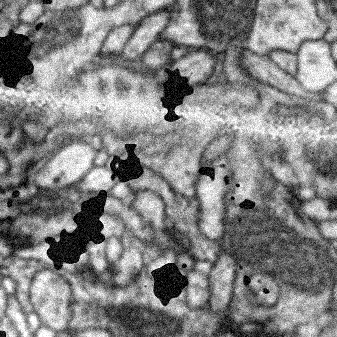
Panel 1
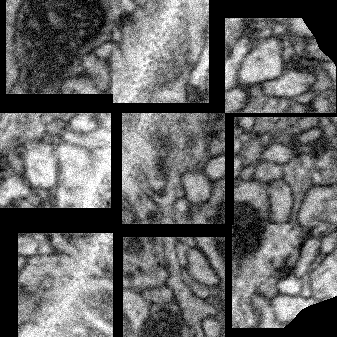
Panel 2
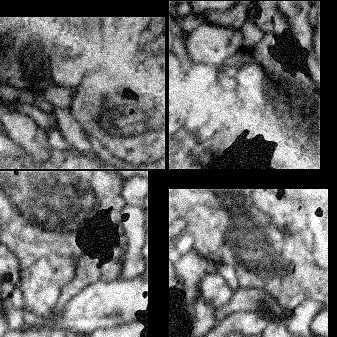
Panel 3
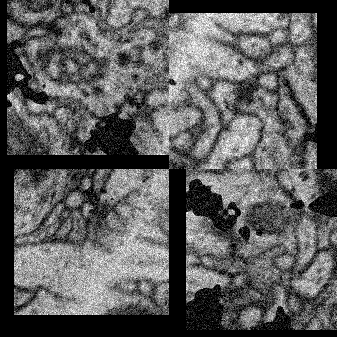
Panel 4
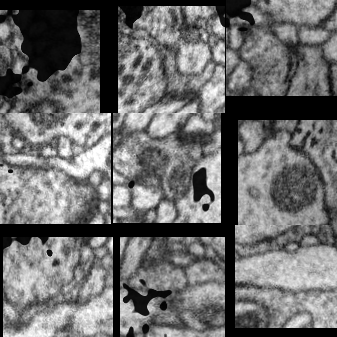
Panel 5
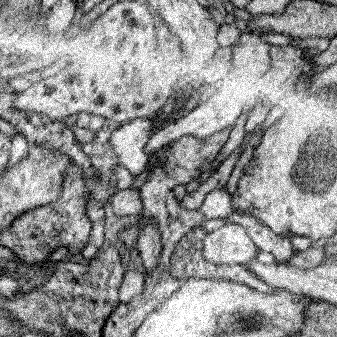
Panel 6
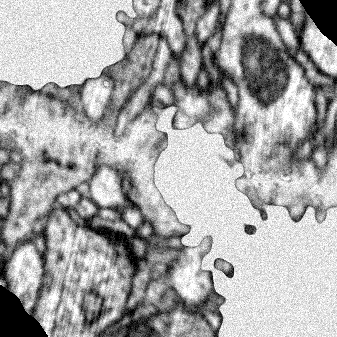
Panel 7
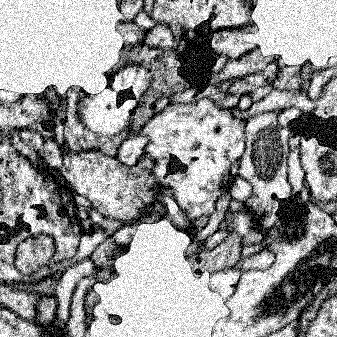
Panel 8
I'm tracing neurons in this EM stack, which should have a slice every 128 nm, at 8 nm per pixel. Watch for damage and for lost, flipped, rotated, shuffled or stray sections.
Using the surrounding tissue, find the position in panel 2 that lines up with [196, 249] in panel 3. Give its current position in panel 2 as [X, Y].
[209, 117]

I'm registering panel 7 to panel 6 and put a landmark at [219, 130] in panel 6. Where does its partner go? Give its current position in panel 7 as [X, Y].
[158, 144]

